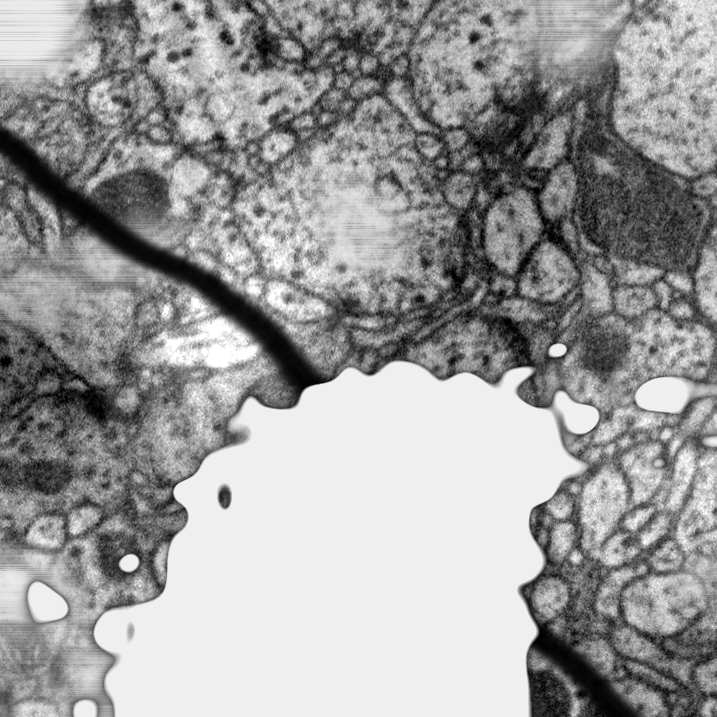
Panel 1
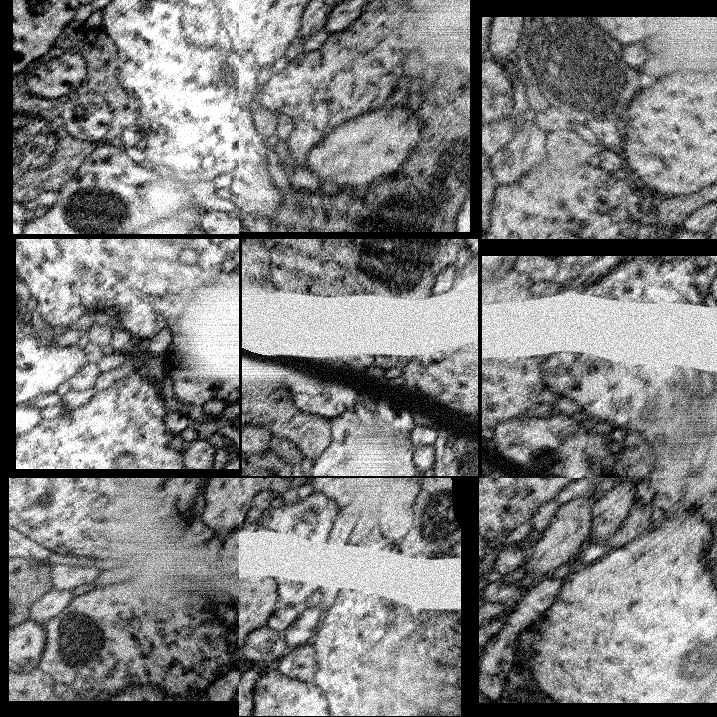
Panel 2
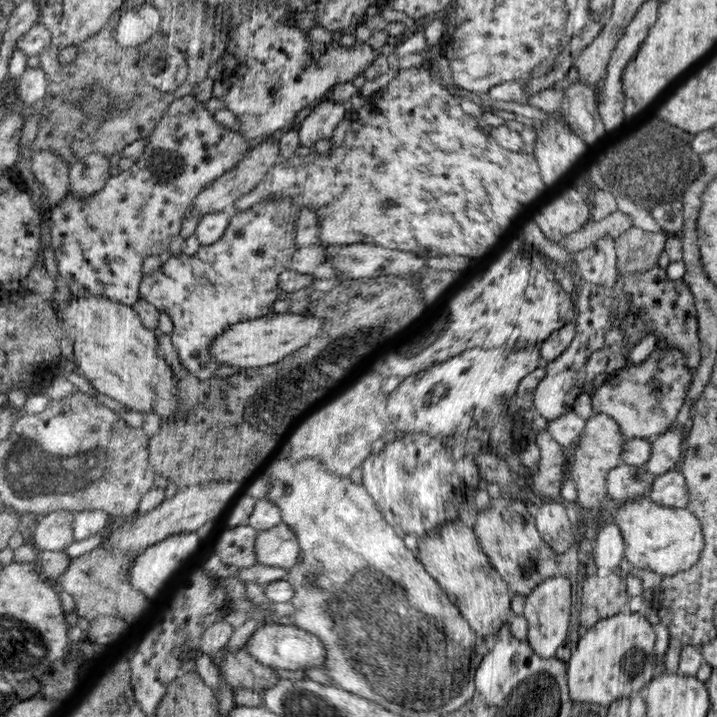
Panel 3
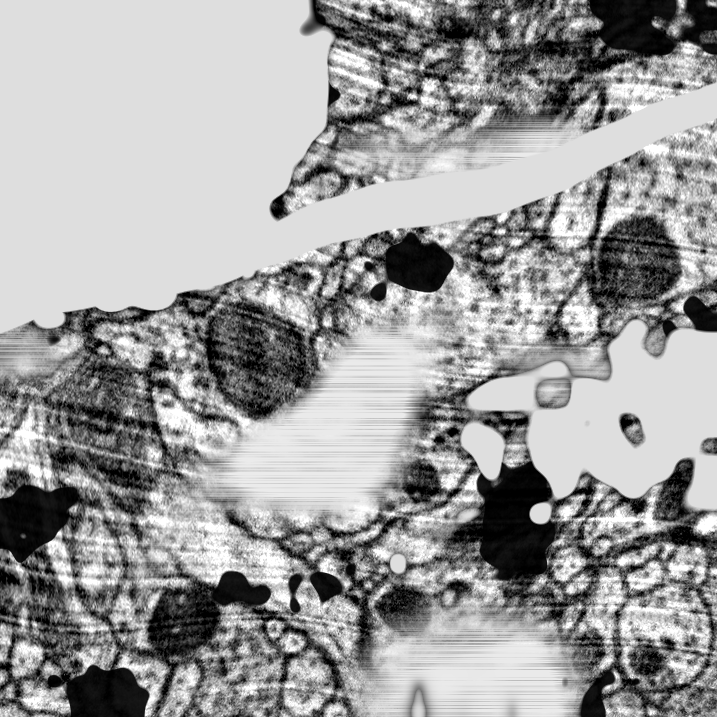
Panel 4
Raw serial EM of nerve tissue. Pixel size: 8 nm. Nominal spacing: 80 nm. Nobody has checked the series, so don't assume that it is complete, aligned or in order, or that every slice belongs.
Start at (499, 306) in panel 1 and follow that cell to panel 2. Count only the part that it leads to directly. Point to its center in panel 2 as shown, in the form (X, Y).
(489, 139)

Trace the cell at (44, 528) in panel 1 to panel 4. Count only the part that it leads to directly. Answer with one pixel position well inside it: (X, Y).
(28, 655)

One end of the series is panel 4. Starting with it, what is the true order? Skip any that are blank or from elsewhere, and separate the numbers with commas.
4, 3, 2, 1

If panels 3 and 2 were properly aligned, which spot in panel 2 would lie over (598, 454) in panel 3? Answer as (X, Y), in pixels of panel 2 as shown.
(244, 614)

